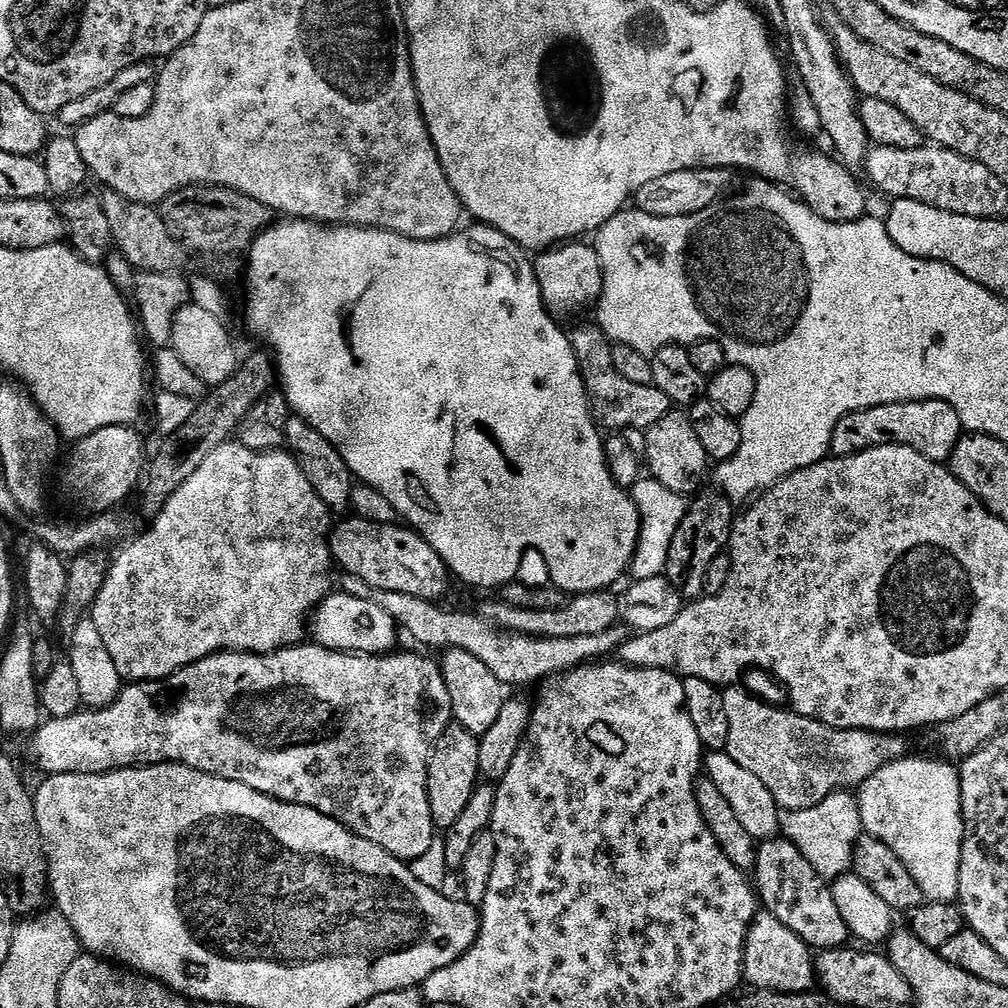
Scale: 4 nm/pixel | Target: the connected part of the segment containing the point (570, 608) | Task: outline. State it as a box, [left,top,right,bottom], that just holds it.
[482,591,620,638]

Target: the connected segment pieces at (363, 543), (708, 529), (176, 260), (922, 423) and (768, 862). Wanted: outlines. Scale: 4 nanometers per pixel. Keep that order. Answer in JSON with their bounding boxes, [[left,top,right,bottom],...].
[[330,515,450,601],[664,490,733,602],[99,190,185,273],[830,400,961,462],[754,838,850,950]]

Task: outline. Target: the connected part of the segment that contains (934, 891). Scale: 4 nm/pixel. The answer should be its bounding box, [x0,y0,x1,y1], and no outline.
[858,758,964,902]

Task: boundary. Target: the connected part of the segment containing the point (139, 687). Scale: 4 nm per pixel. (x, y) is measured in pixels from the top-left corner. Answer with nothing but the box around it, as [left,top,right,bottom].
[31,642,453,862]

